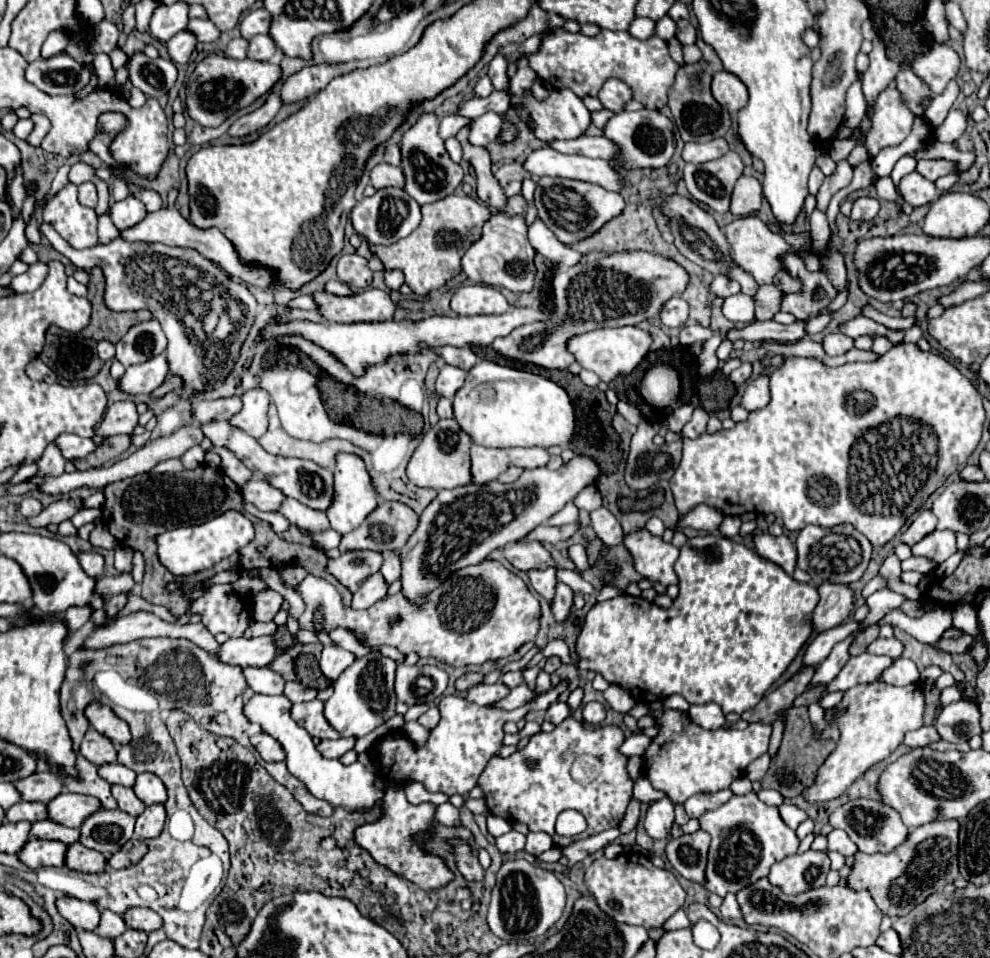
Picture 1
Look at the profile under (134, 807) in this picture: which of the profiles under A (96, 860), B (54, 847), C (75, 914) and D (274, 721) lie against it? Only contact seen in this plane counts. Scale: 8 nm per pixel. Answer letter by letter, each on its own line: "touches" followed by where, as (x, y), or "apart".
A: apart
B: apart
C: apart
D: apart

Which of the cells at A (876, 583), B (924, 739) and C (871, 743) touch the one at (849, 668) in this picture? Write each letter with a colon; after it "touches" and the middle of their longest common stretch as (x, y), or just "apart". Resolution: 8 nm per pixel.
A: apart
B: apart
C: touches (861, 683)

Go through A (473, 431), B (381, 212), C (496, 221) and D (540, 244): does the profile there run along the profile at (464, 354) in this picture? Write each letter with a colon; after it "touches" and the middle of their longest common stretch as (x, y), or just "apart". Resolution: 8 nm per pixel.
A: touches (474, 365)
B: apart
C: apart
D: apart

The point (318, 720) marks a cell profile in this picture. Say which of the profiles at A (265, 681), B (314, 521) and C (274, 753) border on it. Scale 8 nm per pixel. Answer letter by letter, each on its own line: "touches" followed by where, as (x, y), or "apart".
A: apart
B: apart
C: apart

